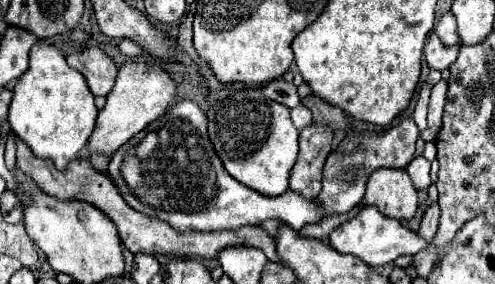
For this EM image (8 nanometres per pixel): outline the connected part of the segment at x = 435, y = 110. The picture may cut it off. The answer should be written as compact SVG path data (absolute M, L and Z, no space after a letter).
M438 81L432 87L430 95L430 105L428 105L428 129L438 135L442 127L442 111L444 111L444 101L446 101L446 81Z

